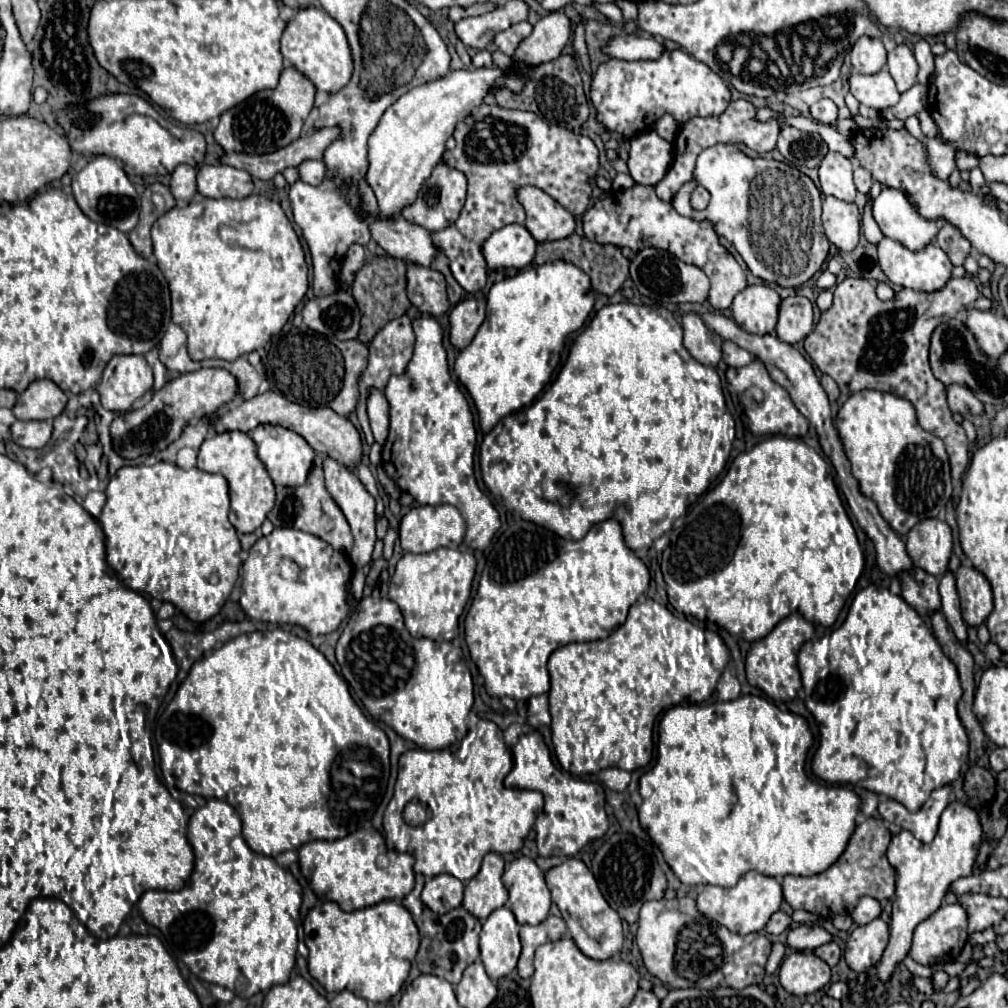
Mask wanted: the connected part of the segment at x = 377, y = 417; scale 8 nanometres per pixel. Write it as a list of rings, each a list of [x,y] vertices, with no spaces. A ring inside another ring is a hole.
[[[370,387],[366,405],[368,405],[368,419],[370,419],[374,439],[376,439],[376,443],[382,445],[386,441],[386,433],[390,427],[390,405],[386,401],[384,391]]]

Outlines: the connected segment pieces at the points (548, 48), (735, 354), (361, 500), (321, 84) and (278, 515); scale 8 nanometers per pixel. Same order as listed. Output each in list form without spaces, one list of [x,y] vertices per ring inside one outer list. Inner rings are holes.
[[[562,11],[548,13],[534,25],[530,37],[526,37],[518,45],[518,49],[512,55],[512,61],[514,65],[528,65],[528,67],[552,61],[562,53],[570,35],[572,25],[568,17]]]
[[[724,341],[724,345],[722,345],[722,359],[724,359],[724,363],[728,367],[744,367],[744,365],[748,365],[752,361],[752,355],[746,349],[738,347],[736,343]]]
[[[324,459],[324,477],[326,477],[326,489],[332,495],[332,499],[338,503],[338,507],[342,509],[344,517],[348,519],[350,527],[352,527],[352,535],[354,535],[354,547],[350,551],[350,559],[352,563],[362,569],[372,561],[372,551],[374,551],[374,543],[376,543],[376,501],[374,497],[366,491],[366,487],[362,485],[362,481],[356,477],[356,473],[352,469],[348,469],[346,465],[340,465],[334,459]]]
[[[306,7],[296,11],[296,15],[286,23],[282,35],[282,55],[298,71],[302,71],[316,85],[316,89],[326,93],[334,93],[350,81],[352,55],[344,29],[322,7]]]
[[[284,487],[276,495],[278,495],[278,501],[276,501],[276,507],[268,513],[268,519],[276,527],[294,527],[294,517],[298,517],[294,489]]]

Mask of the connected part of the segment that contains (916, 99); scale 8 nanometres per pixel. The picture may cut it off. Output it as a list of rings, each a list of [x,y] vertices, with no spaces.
[[[916,83],[910,87],[906,93],[902,93],[900,101],[884,111],[884,117],[888,121],[892,119],[906,119],[910,115],[918,115],[922,109],[926,109],[926,97],[928,97],[928,87],[922,83]]]

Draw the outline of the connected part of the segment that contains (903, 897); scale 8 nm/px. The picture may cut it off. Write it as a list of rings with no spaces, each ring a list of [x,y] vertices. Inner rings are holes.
[[[952,801],[944,809],[940,817],[940,829],[932,843],[924,845],[910,831],[900,831],[898,835],[892,837],[888,845],[888,861],[896,869],[896,893],[894,893],[894,903],[892,903],[890,943],[880,963],[876,963],[866,973],[864,989],[874,989],[892,979],[896,967],[910,953],[914,927],[938,911],[944,895],[948,893],[950,885],[956,879],[972,873],[980,843],[982,843],[982,825],[978,821],[978,813],[974,813],[974,809],[970,809],[962,801]]]

